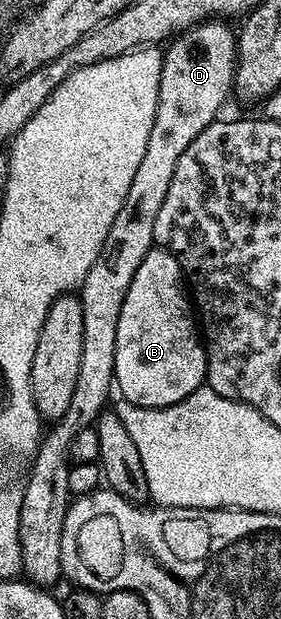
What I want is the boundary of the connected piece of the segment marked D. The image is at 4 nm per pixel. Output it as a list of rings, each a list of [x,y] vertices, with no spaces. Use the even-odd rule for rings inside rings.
[[[204,20],[196,25],[187,27],[186,30],[174,35],[166,43],[165,49],[162,51],[163,63],[161,64],[161,78],[160,78],[160,91],[157,92],[157,100],[159,103],[156,106],[156,118],[153,120],[152,132],[149,135],[149,140],[145,149],[145,156],[141,159],[141,164],[138,165],[137,172],[134,173],[133,182],[129,187],[129,192],[125,195],[125,202],[121,206],[121,210],[117,212],[116,219],[113,220],[112,227],[109,228],[109,234],[105,238],[104,247],[101,248],[100,255],[97,260],[93,261],[93,266],[89,268],[88,274],[85,276],[81,285],[81,301],[83,303],[83,339],[81,340],[81,368],[77,368],[77,384],[73,388],[73,396],[69,400],[69,408],[65,408],[65,416],[54,419],[50,423],[51,431],[44,433],[39,439],[39,448],[35,452],[35,457],[30,459],[29,469],[25,474],[25,481],[23,484],[23,499],[21,500],[21,524],[19,525],[19,539],[21,540],[21,554],[23,556],[23,569],[22,573],[34,585],[40,588],[51,588],[55,581],[60,581],[63,569],[61,568],[61,532],[65,528],[65,516],[67,515],[67,507],[73,501],[73,495],[69,488],[69,472],[71,471],[72,463],[69,461],[71,458],[71,445],[77,436],[77,432],[81,432],[81,428],[86,426],[94,426],[95,421],[99,419],[99,415],[103,413],[107,403],[107,397],[110,396],[111,390],[113,394],[113,383],[115,381],[115,357],[117,356],[117,328],[121,320],[121,304],[125,304],[125,292],[129,292],[129,284],[133,280],[133,272],[137,272],[137,268],[141,264],[141,260],[145,260],[145,256],[153,248],[155,242],[155,225],[157,224],[157,212],[161,212],[161,204],[165,200],[165,192],[169,192],[169,184],[173,180],[173,172],[177,168],[177,160],[181,160],[181,156],[185,152],[185,148],[189,148],[189,144],[198,136],[201,131],[220,117],[219,109],[223,106],[223,101],[227,98],[227,93],[232,93],[233,83],[235,80],[235,43],[237,41],[237,34],[234,29],[230,30],[226,26],[226,21],[223,20]]]

